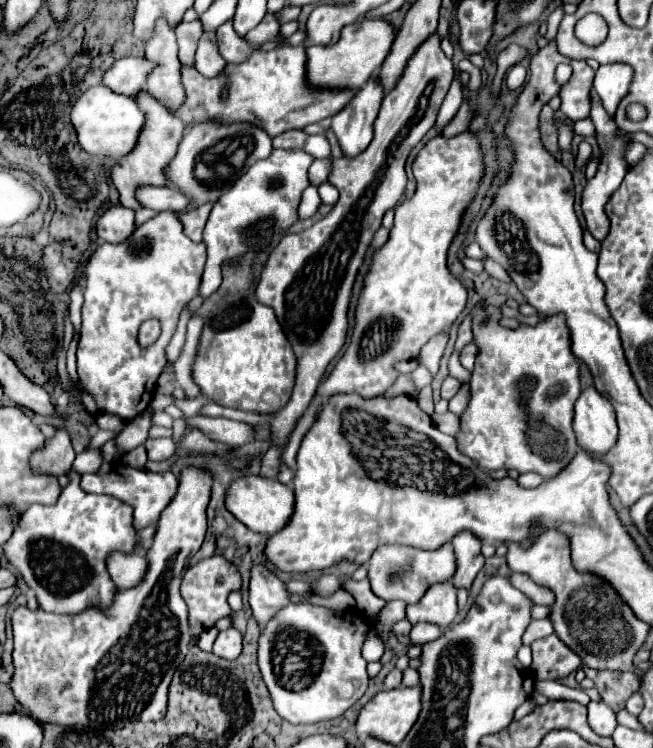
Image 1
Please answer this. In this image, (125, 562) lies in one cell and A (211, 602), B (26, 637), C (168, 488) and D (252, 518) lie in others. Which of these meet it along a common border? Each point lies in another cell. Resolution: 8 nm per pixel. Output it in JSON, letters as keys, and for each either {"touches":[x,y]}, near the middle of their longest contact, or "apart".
{"A":"apart","B":{"touches":[143,576]},"C":"apart","D":"apart"}

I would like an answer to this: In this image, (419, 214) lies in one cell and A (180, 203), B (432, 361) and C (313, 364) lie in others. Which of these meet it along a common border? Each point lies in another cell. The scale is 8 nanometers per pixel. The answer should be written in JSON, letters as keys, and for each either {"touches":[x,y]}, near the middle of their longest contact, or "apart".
{"A":"apart","B":{"touches":[430,339]},"C":{"touches":[318,385]}}

